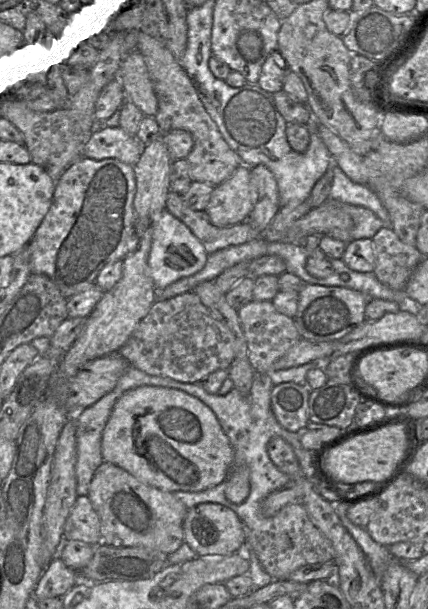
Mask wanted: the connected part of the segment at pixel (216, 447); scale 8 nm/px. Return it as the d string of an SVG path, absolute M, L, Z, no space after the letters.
M159 386L131 389L116 401L103 430L101 451L104 461L124 469L149 486L171 493L213 488L227 479L234 462L233 447L213 411L182 390Z

